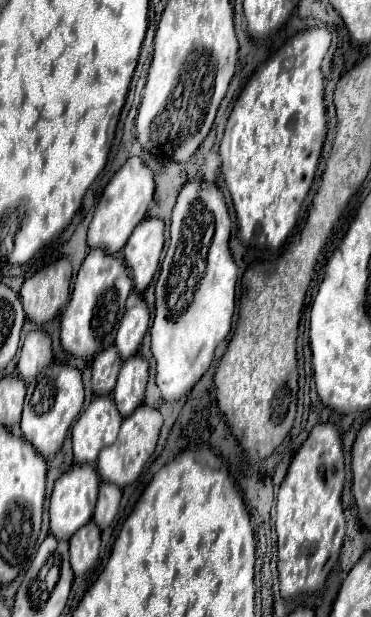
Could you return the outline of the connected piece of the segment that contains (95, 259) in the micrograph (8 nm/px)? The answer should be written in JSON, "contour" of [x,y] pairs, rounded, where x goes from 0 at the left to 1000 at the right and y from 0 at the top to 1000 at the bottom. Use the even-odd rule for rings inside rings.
{"contour":[[[270,402],[243,405],[243,412],[226,418],[226,425],[210,438],[189,489],[167,506],[167,525],[162,525],[162,532],[167,532],[167,538],[162,538],[167,564],[178,571],[199,574],[199,577],[253,577],[259,571],[280,567],[280,561],[302,561],[307,548],[313,548],[323,515],[334,509],[334,489],[340,489],[350,473],[356,473],[356,438],[345,438],[334,418],[296,415],[286,405],[270,405]]]}

